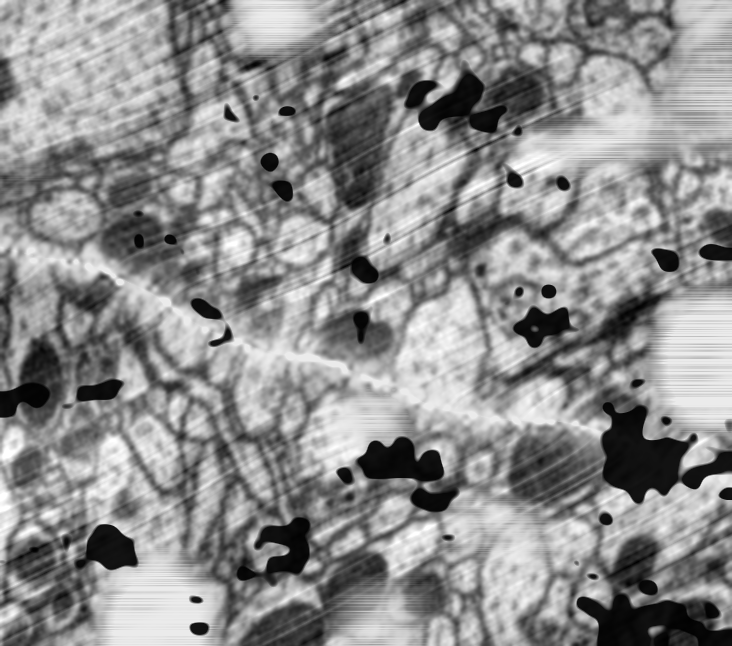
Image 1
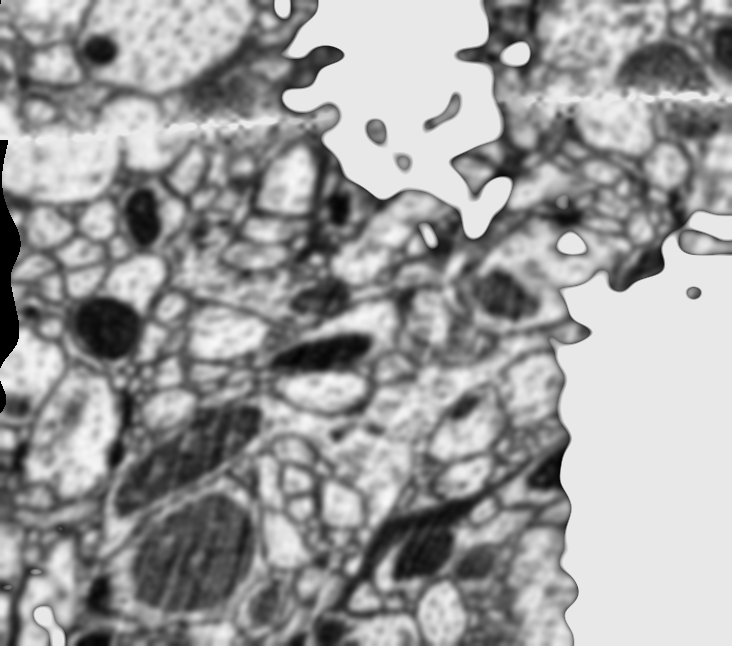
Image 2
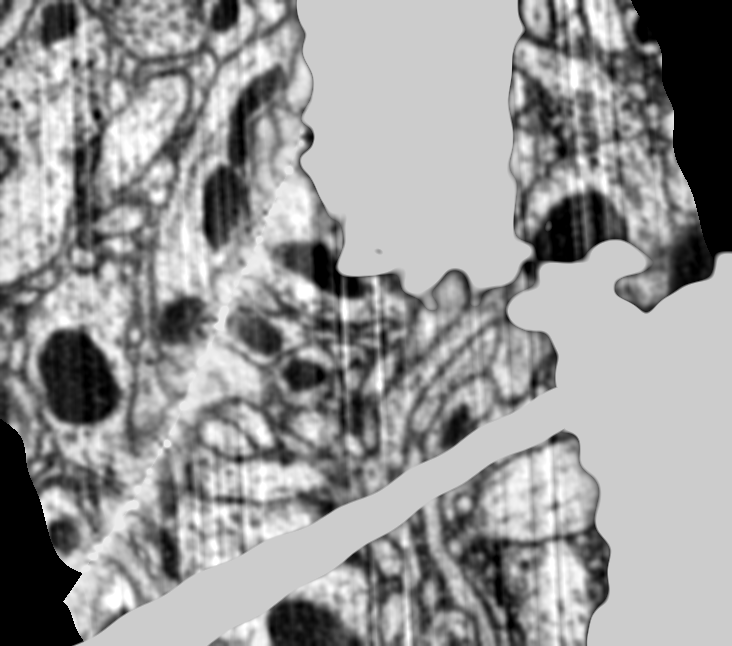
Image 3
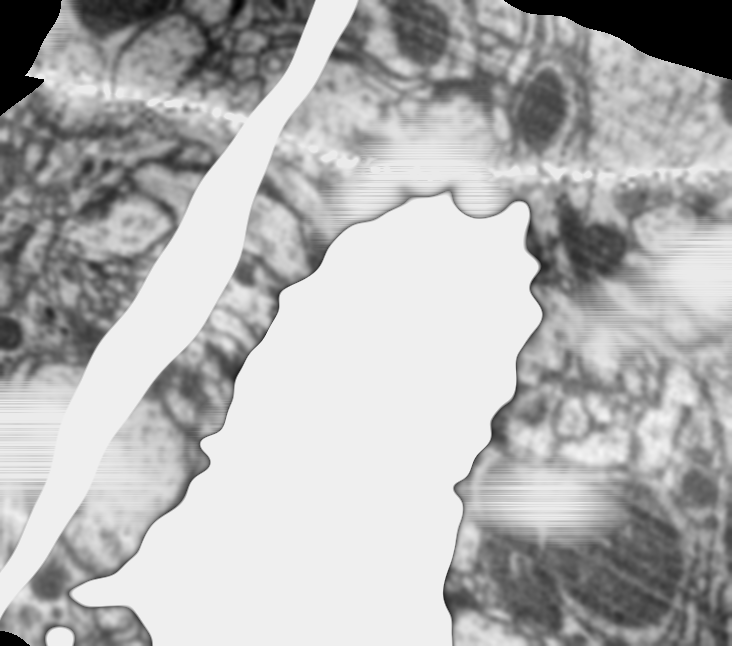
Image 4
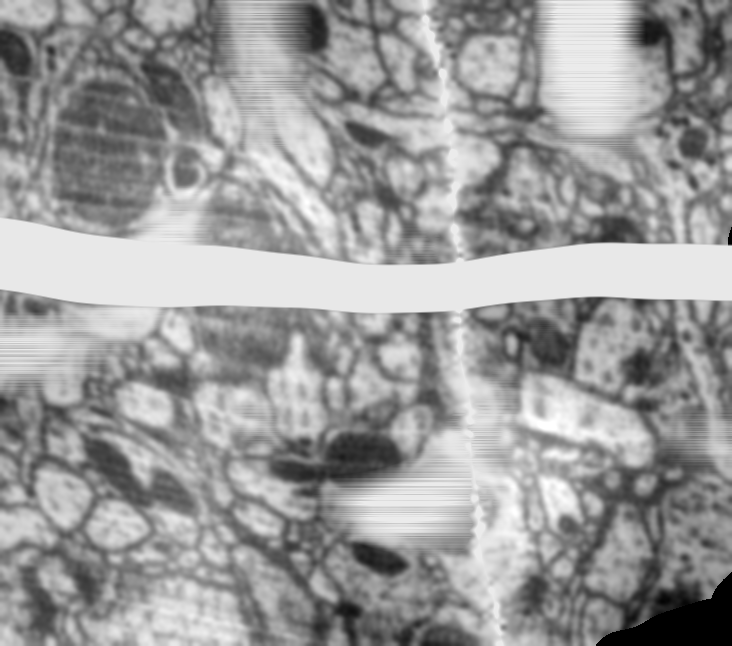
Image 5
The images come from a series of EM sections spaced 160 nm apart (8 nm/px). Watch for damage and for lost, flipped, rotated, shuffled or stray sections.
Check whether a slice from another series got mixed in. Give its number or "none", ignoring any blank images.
3

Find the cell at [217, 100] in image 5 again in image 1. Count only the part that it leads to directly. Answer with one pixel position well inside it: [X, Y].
[270, 549]

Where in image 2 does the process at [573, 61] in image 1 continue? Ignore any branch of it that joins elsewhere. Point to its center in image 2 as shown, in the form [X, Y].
[668, 166]

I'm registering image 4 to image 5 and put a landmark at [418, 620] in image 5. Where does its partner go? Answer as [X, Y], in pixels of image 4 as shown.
[437, 74]

